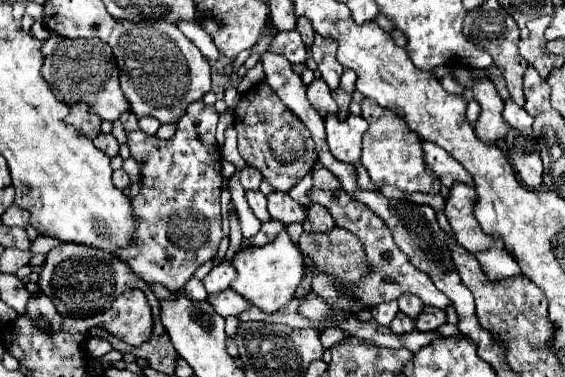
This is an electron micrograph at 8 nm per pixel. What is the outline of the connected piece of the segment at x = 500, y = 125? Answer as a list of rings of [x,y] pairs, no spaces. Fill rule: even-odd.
[[[459,67],[453,71],[453,75],[461,81],[461,85],[469,87],[475,95],[475,101],[481,105],[481,117],[479,121],[475,123],[475,133],[481,141],[493,145],[495,141],[503,139],[511,125],[503,119],[503,99],[499,97],[495,85],[489,81],[489,79],[483,79],[483,81],[477,81],[473,83],[471,81],[471,71],[465,69],[465,67]]]

